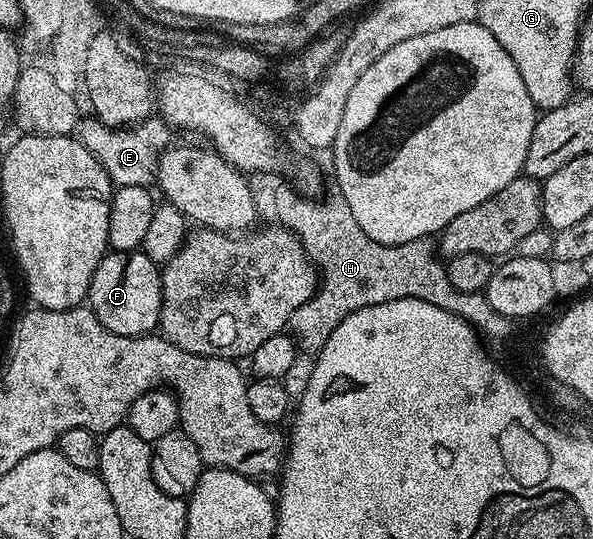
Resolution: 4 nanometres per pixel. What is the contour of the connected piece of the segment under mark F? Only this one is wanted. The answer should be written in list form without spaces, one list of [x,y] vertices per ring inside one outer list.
[[[107,252],[92,275],[88,308],[116,335],[145,337],[159,328],[162,310],[162,270],[145,253]]]

